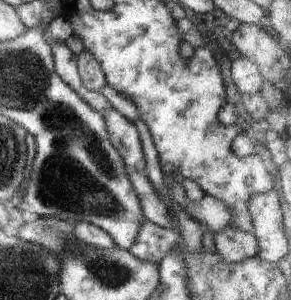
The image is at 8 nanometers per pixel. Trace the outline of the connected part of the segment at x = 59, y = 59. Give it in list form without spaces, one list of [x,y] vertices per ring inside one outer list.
[[[52,31],[45,32],[45,37],[49,40],[50,46],[52,46],[52,58],[54,58],[56,74],[72,90],[80,90],[83,83],[77,70],[77,56],[69,50],[65,42],[56,42]]]

